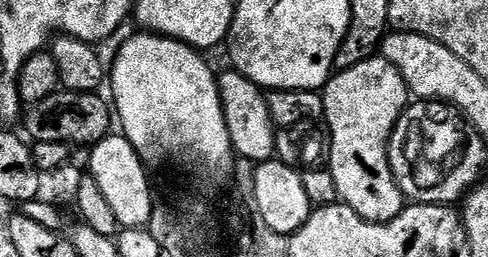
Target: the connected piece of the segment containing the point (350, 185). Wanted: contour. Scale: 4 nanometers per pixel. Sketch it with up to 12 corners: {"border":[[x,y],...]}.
{"border":[[383,58],[324,85],[327,163],[372,224],[406,206],[388,161],[410,103]]}

